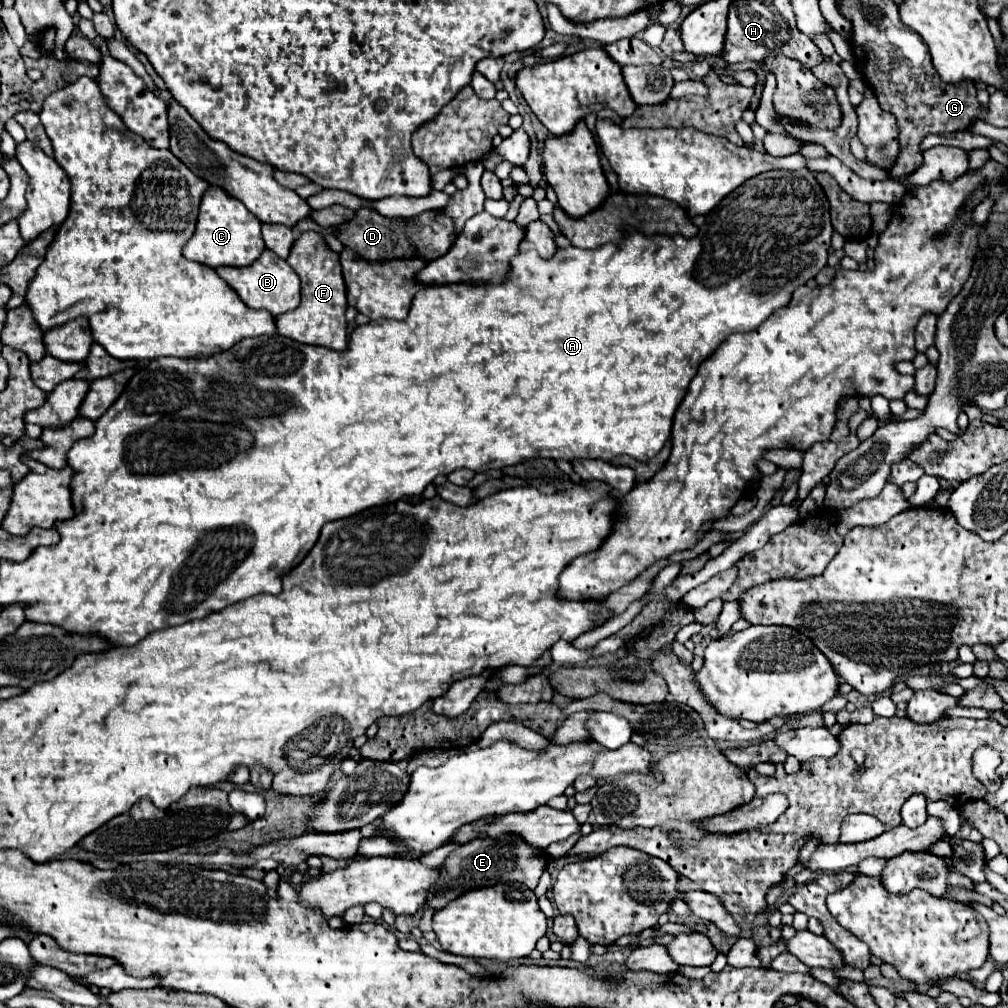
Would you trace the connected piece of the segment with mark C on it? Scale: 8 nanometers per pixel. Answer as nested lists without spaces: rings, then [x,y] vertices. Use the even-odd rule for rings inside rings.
[[[209,187],[201,199],[195,235],[183,247],[183,255],[207,267],[247,267],[263,253],[263,249],[261,225],[255,221],[255,215],[241,201],[235,201],[235,197],[227,197],[223,189]]]

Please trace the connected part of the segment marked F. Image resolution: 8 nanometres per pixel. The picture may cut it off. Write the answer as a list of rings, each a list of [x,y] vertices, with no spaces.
[[[305,231],[291,247],[287,263],[301,279],[301,305],[291,313],[283,313],[283,317],[277,317],[277,333],[299,343],[341,351],[343,347],[347,347],[347,295],[339,255],[335,255],[335,251],[327,247],[325,239],[319,233]]]

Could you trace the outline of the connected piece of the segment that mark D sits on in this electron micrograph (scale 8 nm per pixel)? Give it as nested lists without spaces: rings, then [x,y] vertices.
[[[359,209],[357,215],[347,221],[345,225],[339,225],[337,239],[345,245],[355,249],[363,259],[367,261],[387,261],[387,259],[405,259],[405,257],[423,257],[427,261],[433,261],[441,257],[441,253],[447,253],[453,241],[453,221],[441,211],[425,211],[411,219],[387,219],[379,215],[373,209]]]

